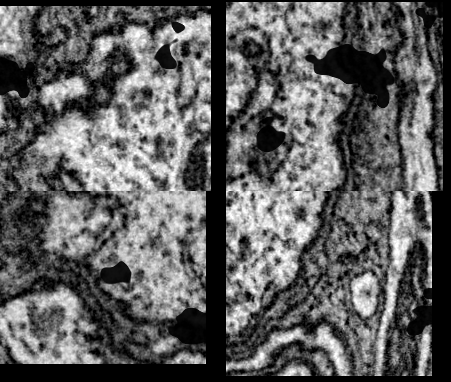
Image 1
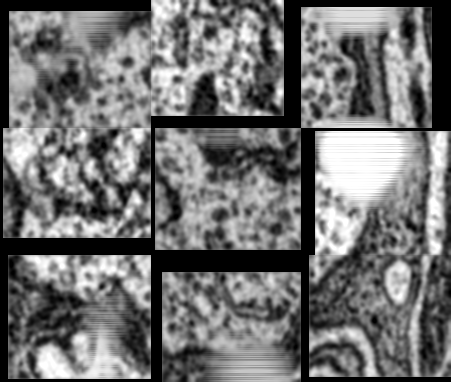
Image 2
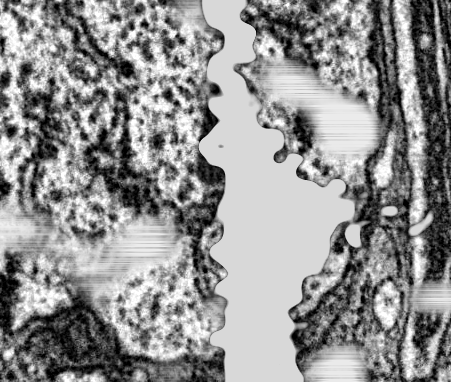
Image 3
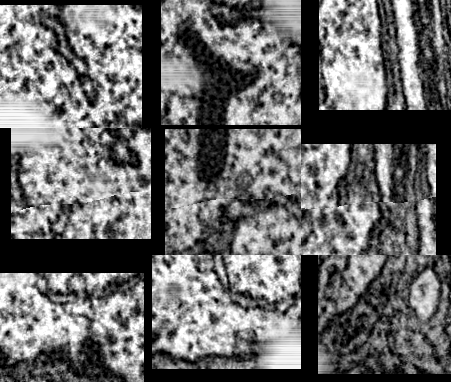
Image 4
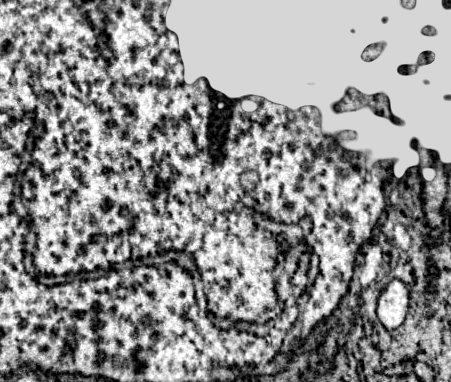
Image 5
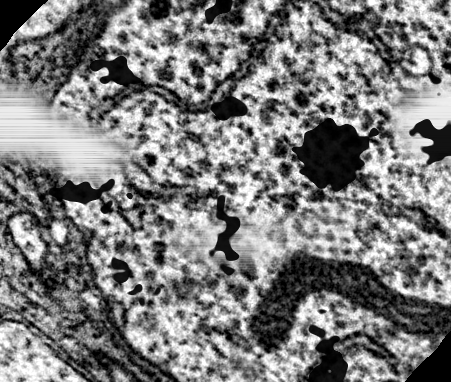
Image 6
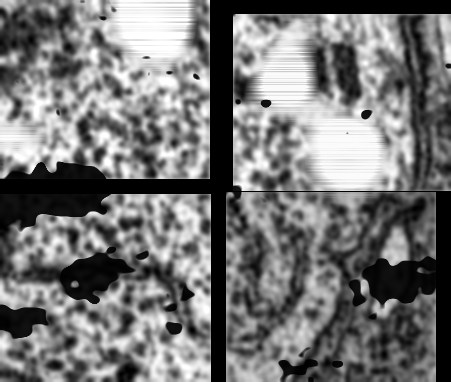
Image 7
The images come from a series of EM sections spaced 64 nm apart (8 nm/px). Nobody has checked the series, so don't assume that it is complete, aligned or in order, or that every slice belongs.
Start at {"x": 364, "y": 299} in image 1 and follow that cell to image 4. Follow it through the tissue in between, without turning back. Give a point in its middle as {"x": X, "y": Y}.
{"x": 425, "y": 290}

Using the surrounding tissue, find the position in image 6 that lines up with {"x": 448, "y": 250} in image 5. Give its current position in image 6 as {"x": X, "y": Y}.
{"x": 26, "y": 307}

